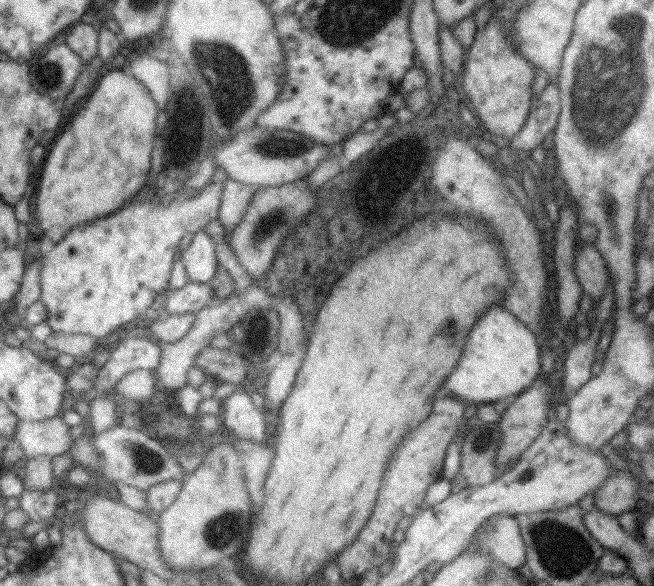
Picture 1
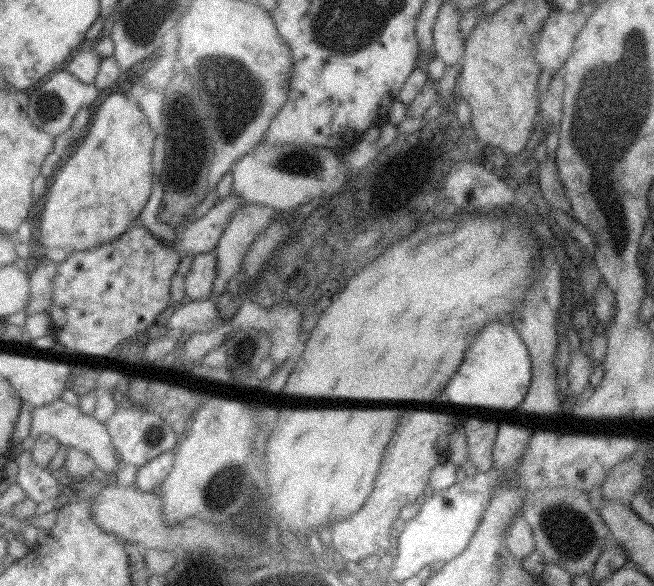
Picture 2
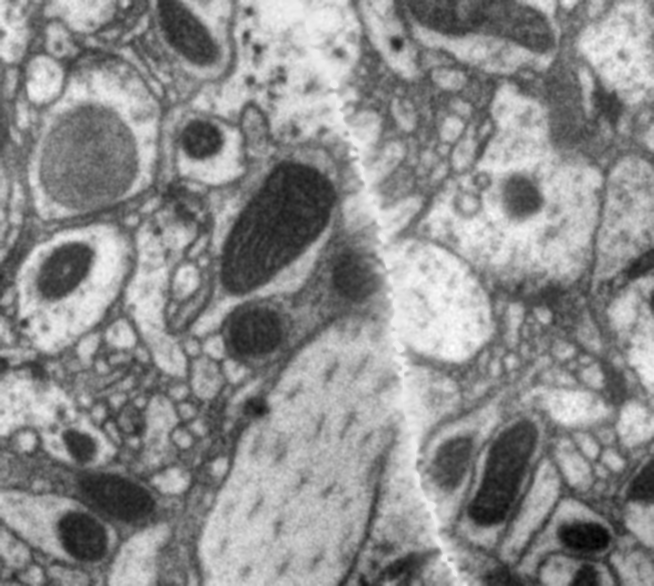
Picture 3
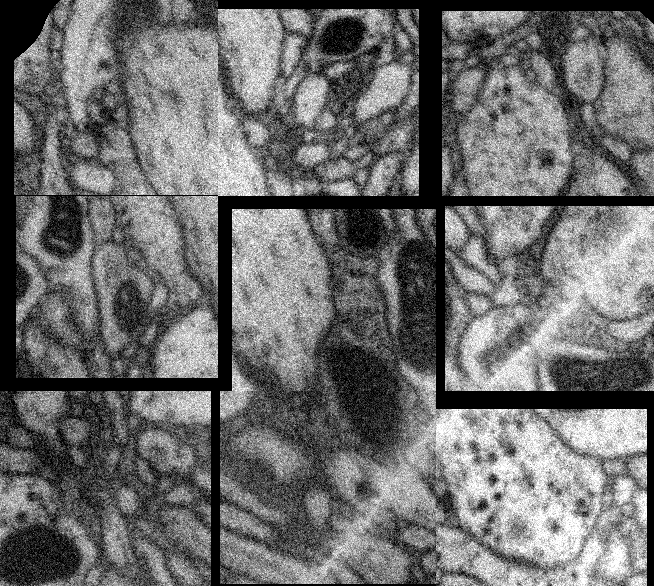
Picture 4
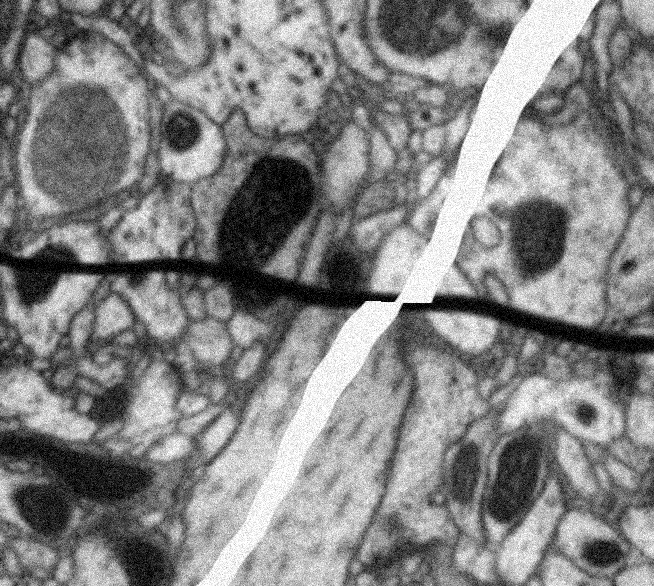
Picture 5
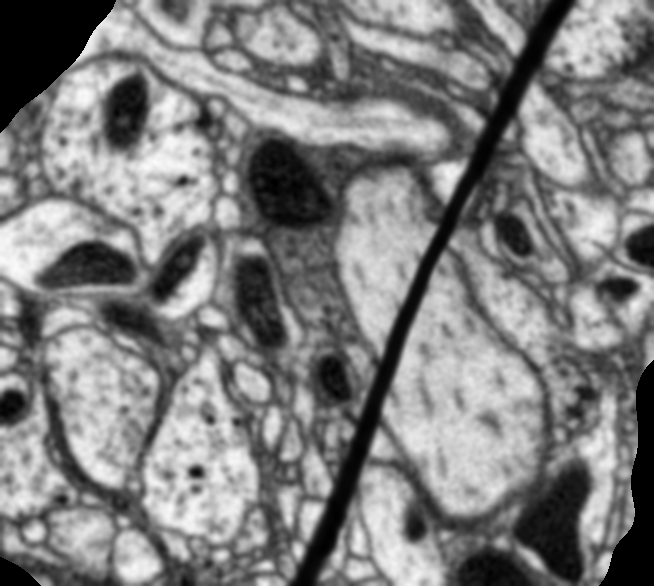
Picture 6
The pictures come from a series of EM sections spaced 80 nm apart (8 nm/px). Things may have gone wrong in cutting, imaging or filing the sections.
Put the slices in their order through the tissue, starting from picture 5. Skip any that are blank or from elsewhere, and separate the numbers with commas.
5, 3, 4, 6, 1, 2

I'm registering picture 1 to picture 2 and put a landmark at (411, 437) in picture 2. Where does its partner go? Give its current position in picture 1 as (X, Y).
(410, 457)

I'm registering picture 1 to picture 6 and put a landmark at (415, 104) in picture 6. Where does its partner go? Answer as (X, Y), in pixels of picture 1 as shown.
(524, 237)

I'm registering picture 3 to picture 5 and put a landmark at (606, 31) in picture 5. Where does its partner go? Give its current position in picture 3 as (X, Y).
(586, 4)

